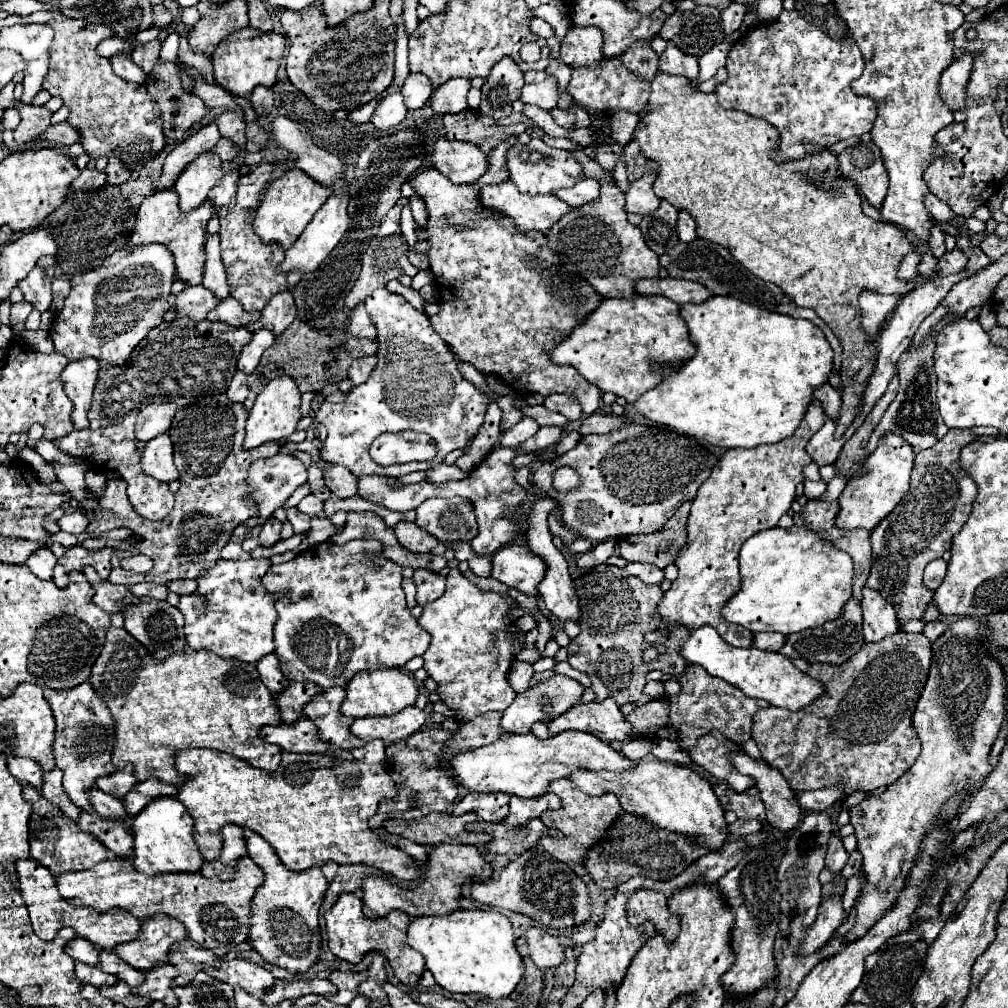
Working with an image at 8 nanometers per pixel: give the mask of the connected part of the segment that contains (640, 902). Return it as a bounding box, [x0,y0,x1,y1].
[625,888,679,942]

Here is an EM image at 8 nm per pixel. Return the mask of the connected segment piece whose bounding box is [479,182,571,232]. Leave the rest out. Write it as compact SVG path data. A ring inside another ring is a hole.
M501 182L501 184L495 184L495 186L483 186L481 192L479 192L479 204L481 204L481 208L489 208L491 212L499 212L501 216L511 218L519 232L525 232L525 230L547 232L571 208L569 204L565 204L563 200L559 200L553 194L525 196L525 194L517 192L517 186L511 184L511 182Z

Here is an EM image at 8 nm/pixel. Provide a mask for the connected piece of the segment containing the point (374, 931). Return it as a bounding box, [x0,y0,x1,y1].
[325,894,425,988]

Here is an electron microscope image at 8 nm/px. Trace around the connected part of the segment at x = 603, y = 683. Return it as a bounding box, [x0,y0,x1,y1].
[567,564,689,706]

